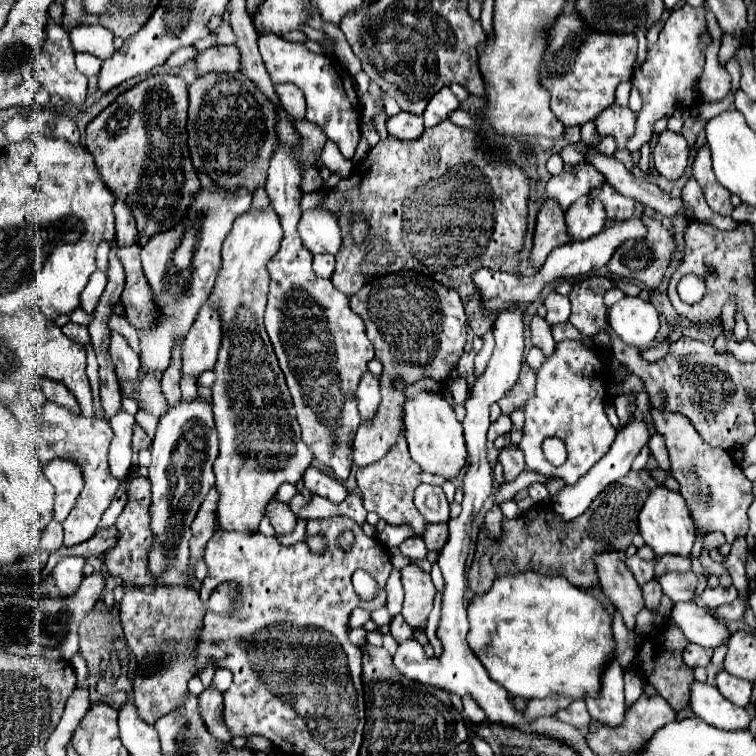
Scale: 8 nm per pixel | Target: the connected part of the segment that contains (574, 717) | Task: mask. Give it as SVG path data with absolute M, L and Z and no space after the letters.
M573 700L573 702L569 704L569 708L563 708L561 712L557 712L557 718L559 718L561 722L567 722L567 724L579 728L581 732L585 732L585 730L589 728L589 724L591 724L591 722L589 722L591 716L589 716L583 700Z

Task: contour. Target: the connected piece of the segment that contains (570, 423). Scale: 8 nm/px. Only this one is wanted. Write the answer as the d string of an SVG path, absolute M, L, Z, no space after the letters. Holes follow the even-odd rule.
M577 340L557 344L555 354L537 370L535 396L525 402L525 428L519 446L529 470L543 476L557 476L565 480L565 484L575 484L607 454L617 434L605 416L609 378L611 368L605 368L601 354L593 346ZM547 436L559 436L567 446L567 462L559 468L549 464L541 452L541 442Z

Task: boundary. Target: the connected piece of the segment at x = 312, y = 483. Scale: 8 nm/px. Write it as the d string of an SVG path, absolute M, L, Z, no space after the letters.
M309 466L303 474L303 484L311 494L323 496L327 500L331 500L333 504L339 504L345 500L345 486L341 482L337 482L335 478L319 472L315 466Z

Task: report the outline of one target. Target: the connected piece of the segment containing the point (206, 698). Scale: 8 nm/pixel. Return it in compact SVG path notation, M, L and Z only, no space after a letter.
M213 684L209 688L205 688L199 696L199 708L201 708L201 716L207 724L207 728L211 730L211 734L217 736L217 740L229 742L233 736L231 736L229 728L225 728L225 722L221 720L223 692L219 692Z

